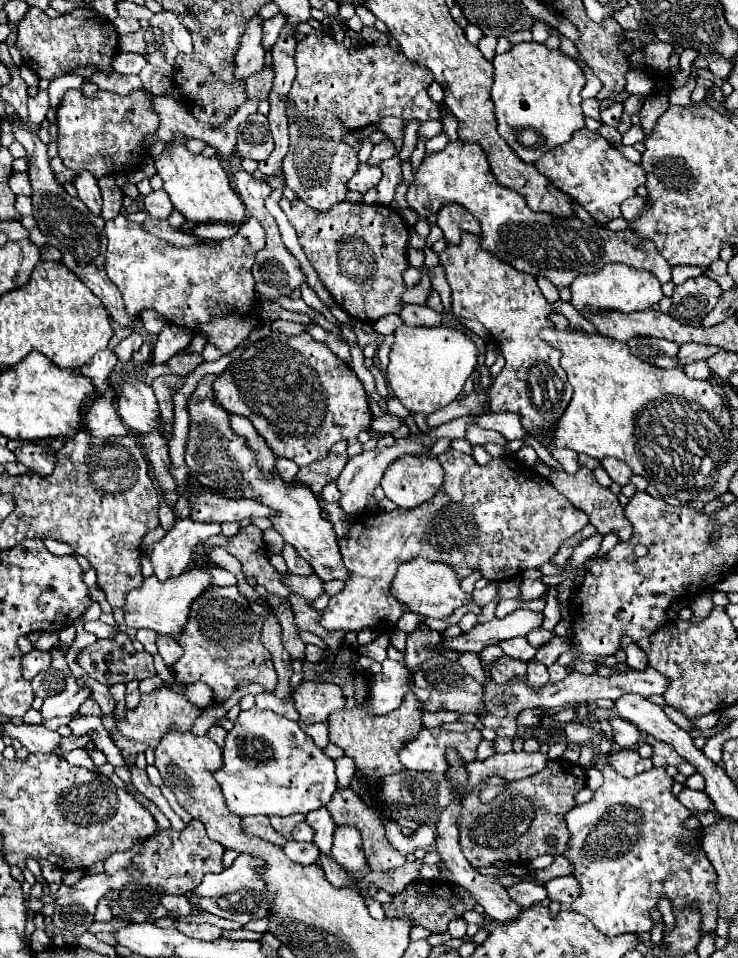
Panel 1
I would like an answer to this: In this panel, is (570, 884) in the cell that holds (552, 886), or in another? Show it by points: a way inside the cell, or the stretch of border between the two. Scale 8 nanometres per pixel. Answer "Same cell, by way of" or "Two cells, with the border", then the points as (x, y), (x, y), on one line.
Same cell, by way of (561, 884)

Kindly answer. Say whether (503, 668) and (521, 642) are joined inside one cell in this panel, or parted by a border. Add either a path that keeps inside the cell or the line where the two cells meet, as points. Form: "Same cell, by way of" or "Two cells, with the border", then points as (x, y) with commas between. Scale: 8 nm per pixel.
Two cells, with the border (505, 654), (508, 657), (512, 657), (512, 659), (520, 660), (527, 664)

